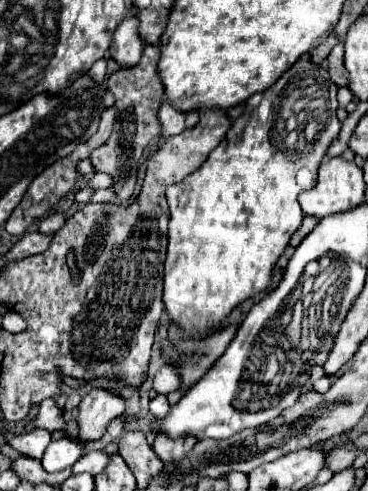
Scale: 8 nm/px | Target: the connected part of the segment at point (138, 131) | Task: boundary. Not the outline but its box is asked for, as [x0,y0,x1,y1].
[90,45,164,201]

